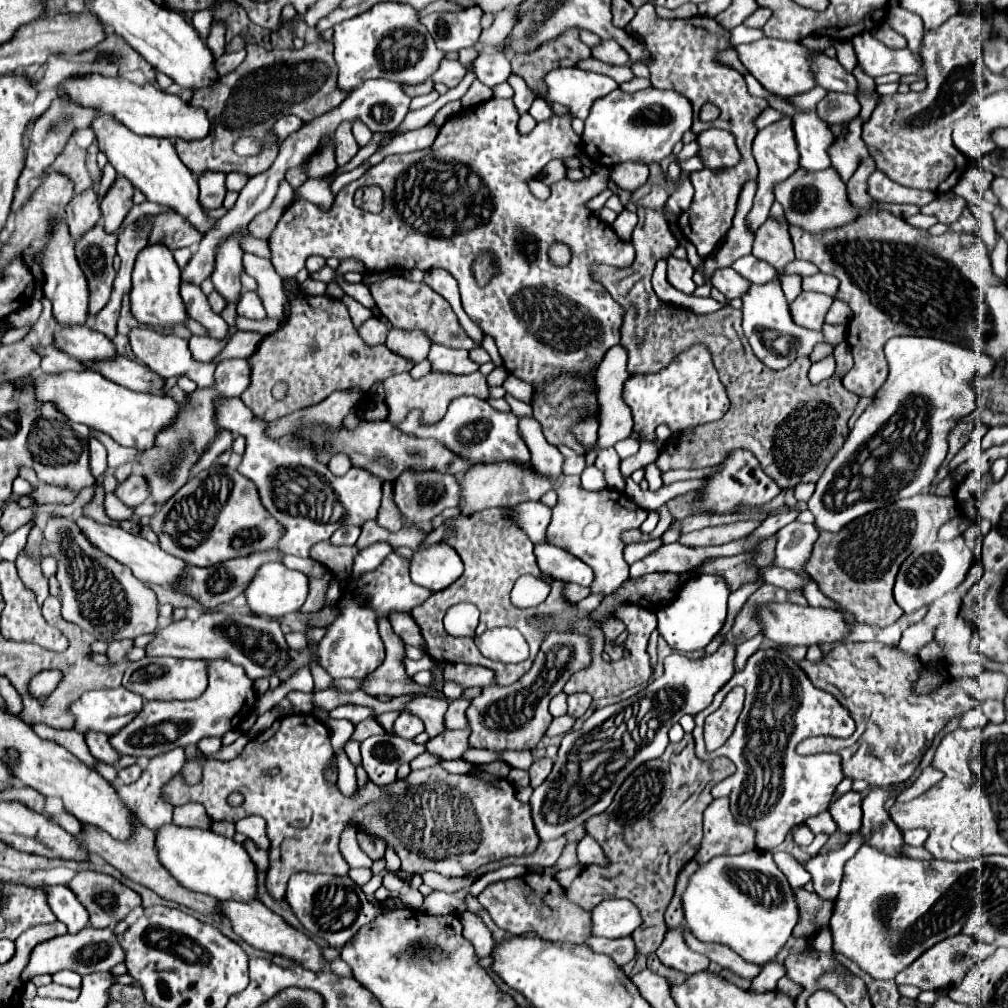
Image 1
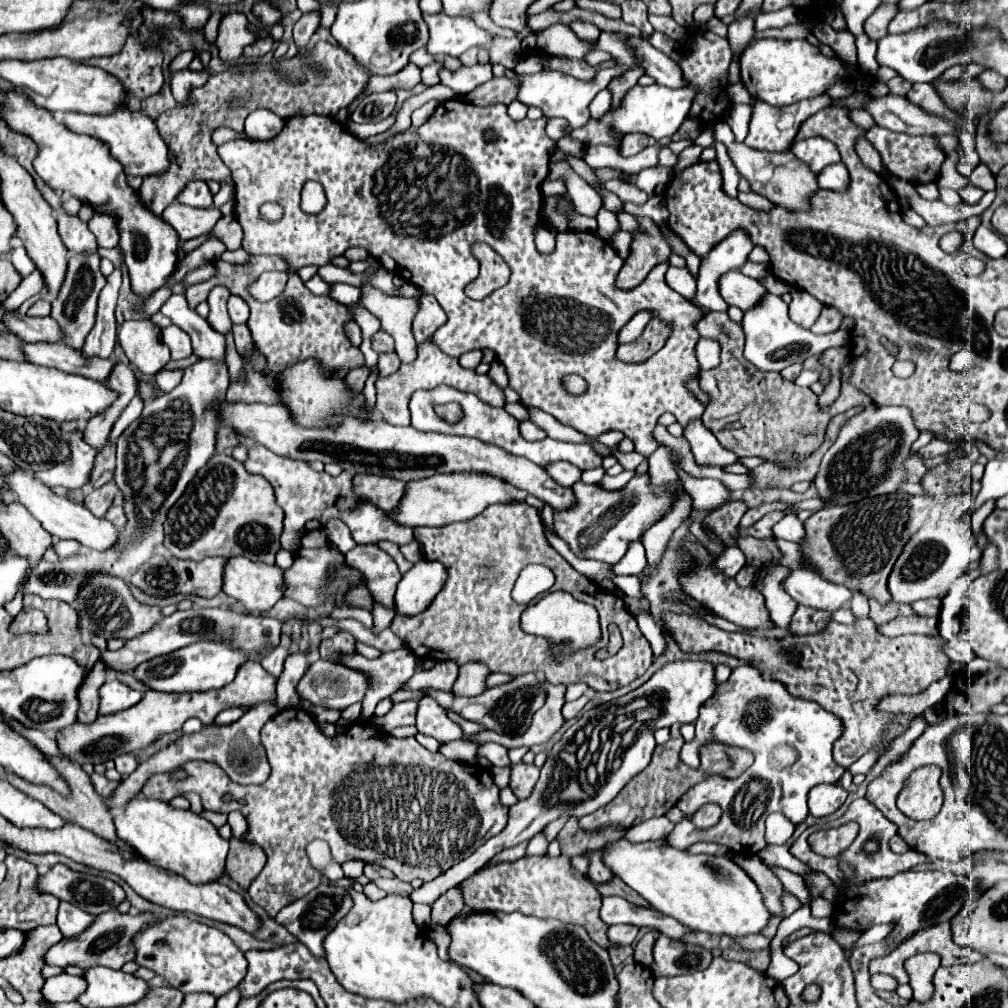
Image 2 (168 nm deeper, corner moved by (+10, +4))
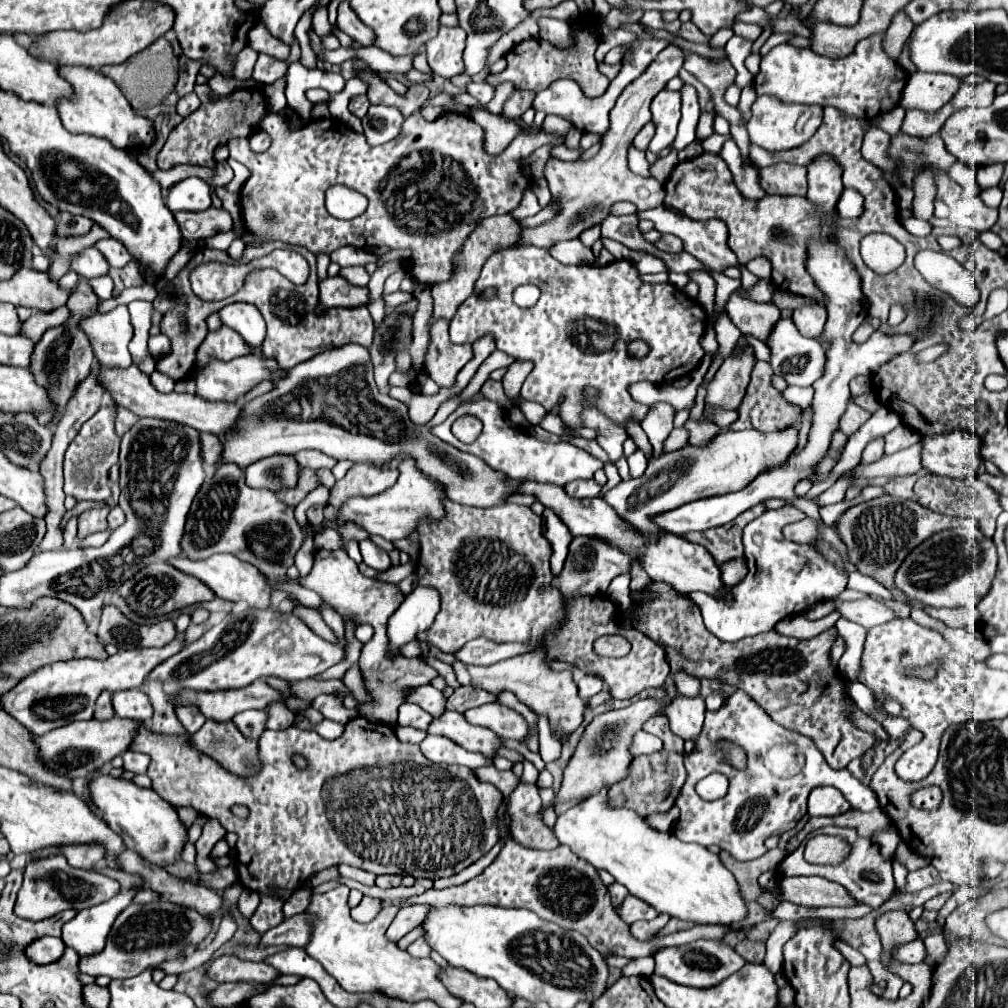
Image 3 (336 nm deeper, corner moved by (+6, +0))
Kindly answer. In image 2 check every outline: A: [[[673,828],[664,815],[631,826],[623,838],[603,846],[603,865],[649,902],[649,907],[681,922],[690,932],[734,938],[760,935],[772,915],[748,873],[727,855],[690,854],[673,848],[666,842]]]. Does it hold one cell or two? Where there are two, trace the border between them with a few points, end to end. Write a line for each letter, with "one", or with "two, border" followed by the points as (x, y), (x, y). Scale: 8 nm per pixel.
A: two, border (623, 837), (635, 842), (665, 839)

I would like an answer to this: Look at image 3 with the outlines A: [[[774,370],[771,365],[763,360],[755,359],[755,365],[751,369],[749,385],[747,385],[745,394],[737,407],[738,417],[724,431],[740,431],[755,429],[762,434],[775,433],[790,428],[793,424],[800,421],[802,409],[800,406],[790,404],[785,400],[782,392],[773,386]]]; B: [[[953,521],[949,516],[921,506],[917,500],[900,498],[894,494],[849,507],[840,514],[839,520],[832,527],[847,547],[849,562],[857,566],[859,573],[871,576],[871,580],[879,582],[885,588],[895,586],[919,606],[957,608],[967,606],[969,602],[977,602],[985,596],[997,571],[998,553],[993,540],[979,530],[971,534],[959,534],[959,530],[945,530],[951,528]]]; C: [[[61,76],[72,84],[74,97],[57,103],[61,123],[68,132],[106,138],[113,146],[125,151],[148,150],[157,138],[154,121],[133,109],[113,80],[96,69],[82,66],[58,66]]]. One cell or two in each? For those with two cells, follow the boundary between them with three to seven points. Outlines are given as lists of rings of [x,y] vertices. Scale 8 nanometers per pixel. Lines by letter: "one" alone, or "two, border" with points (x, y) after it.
A: one
B: two, border (944, 530), (936, 531), (921, 541), (904, 558), (896, 569), (894, 575), (895, 585)
C: one

